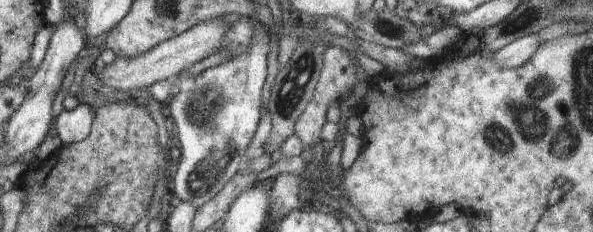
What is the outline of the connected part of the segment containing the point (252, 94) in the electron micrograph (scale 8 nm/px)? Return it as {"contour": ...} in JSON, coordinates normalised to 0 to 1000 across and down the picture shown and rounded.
{"contour":[[[432,82],[427,86],[437,99],[437,125],[430,138],[430,168],[423,190],[423,211],[415,233],[406,233],[398,250],[378,263],[378,272],[373,280],[364,280],[364,289],[354,289],[354,297],[347,297],[347,306],[329,332],[331,349],[327,349],[327,375],[324,375],[320,392],[302,392],[280,444],[280,491],[293,509],[293,530],[297,539],[297,547],[293,547],[297,556],[295,621],[298,621],[300,651],[305,659],[300,698],[293,703],[287,733],[287,741],[295,741],[290,746],[293,759],[293,828],[290,828],[290,841],[293,853],[300,853],[304,871],[322,875],[331,897],[344,888],[344,875],[351,875],[354,858],[359,858],[378,810],[378,797],[381,797],[381,789],[384,789],[384,780],[406,733],[406,698],[411,685],[413,651],[423,616],[427,586],[432,578],[437,517],[440,513],[440,405],[447,353],[447,328],[450,319],[450,233],[455,207],[455,159],[452,151],[454,125],[445,116],[445,108],[442,108],[437,91],[432,91]]]}

